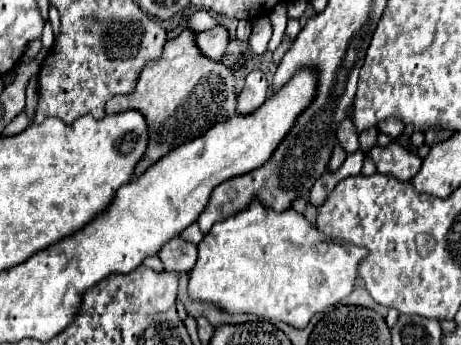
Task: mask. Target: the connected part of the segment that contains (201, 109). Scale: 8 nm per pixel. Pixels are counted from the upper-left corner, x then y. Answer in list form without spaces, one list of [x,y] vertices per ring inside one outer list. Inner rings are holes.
[[[191,30],[181,32],[173,40],[167,40],[159,60],[147,62],[143,66],[135,92],[129,96],[115,96],[105,104],[107,114],[137,110],[147,122],[149,144],[143,158],[135,166],[133,178],[141,176],[151,164],[169,154],[175,146],[181,146],[201,136],[219,118],[231,116],[237,104],[233,80],[235,78],[231,68],[215,60],[205,60],[205,56],[197,52]]]

